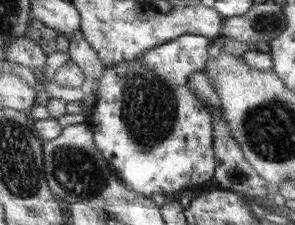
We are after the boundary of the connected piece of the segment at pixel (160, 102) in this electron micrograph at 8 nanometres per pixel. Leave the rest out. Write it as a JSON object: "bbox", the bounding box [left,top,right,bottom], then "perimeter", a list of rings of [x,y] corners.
{"bbox":[86,34,218,198],"perimeter":[[[184,34],[147,50],[132,62],[115,64],[104,71],[96,106],[86,121],[94,129],[98,148],[109,160],[118,180],[132,192],[146,198],[152,194],[177,197],[186,190],[198,190],[201,184],[215,178],[218,161],[213,135],[214,118],[205,100],[189,87],[189,80],[195,72],[206,70],[212,43],[207,36]]]}

